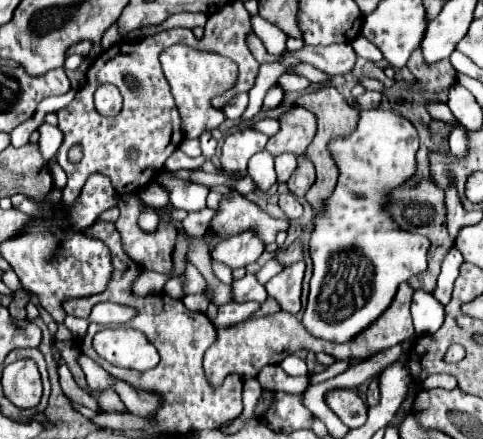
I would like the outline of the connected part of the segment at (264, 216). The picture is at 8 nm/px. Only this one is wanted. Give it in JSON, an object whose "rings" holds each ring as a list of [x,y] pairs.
{"rings":[[[235,188],[225,194],[219,202],[215,218],[211,222],[211,234],[221,238],[231,238],[243,232],[253,232],[261,238],[263,244],[275,242],[279,230],[287,230],[289,220],[271,218],[259,204],[241,196]]]}

